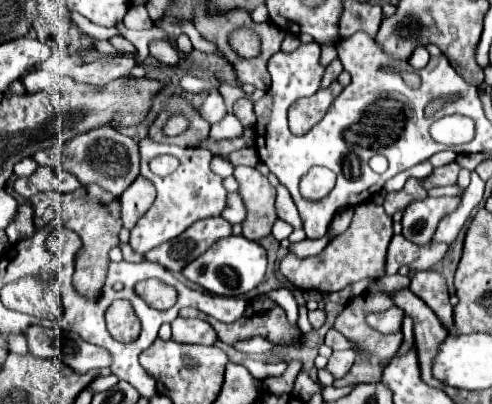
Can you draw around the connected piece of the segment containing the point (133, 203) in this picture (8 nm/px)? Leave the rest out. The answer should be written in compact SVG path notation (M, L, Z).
M142 175L134 181L134 185L130 185L122 195L120 195L120 215L122 215L122 223L126 229L132 229L138 221L138 217L142 217L150 205L154 203L154 185L150 185L150 181L146 181Z

